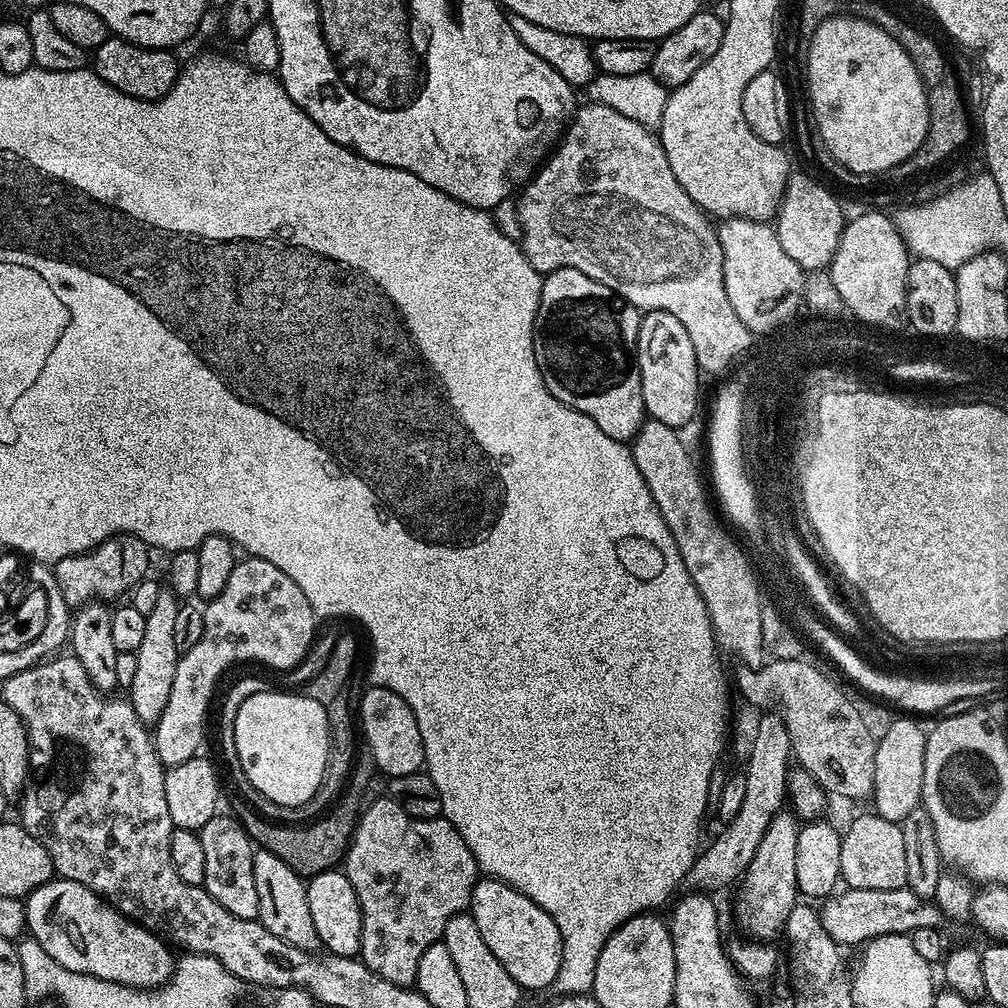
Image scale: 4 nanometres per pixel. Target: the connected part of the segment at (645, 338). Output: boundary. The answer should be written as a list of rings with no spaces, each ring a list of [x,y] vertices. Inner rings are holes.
[[[651,310],[643,313],[636,343],[636,365],[642,378],[644,410],[651,419],[677,430],[687,428],[697,419],[702,373],[694,354],[694,342],[690,342],[686,326],[674,314]]]

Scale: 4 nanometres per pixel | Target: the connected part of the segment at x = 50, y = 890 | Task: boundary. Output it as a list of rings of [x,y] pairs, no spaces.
[[[63,878],[47,880],[34,889],[23,903],[26,928],[31,939],[38,941],[42,950],[66,970],[107,977],[111,968],[123,966],[124,956],[132,960],[140,956],[145,929],[113,908],[103,896],[82,886],[82,882]]]

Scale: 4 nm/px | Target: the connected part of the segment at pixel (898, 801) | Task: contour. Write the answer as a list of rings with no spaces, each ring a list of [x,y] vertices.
[[[896,720],[884,733],[879,733],[874,754],[874,786],[870,797],[876,803],[875,815],[900,824],[907,815],[921,807],[922,766],[928,737],[912,720]]]

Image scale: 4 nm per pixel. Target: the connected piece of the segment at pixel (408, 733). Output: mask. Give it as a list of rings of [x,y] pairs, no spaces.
[[[368,686],[360,700],[358,728],[364,731],[367,755],[372,757],[381,773],[385,772],[385,777],[414,774],[424,768],[424,747],[422,734],[418,734],[418,718],[414,718],[414,710],[410,710],[410,706],[406,706],[394,690]]]

